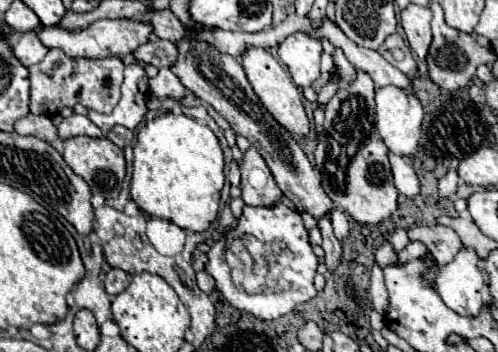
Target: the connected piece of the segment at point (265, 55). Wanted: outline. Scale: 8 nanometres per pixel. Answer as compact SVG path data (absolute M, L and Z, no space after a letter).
M247 46L247 48L245 48L245 52L241 54L241 66L245 68L247 80L251 82L255 94L259 96L261 104L269 110L269 114L271 114L281 126L285 126L291 134L295 134L295 136L299 136L299 138L307 136L307 132L309 132L309 120L307 120L303 102L301 102L301 92L299 92L299 88L293 84L291 74L285 70L285 66L281 66L281 64L277 62L277 58L275 58L269 50L259 48L259 46Z

